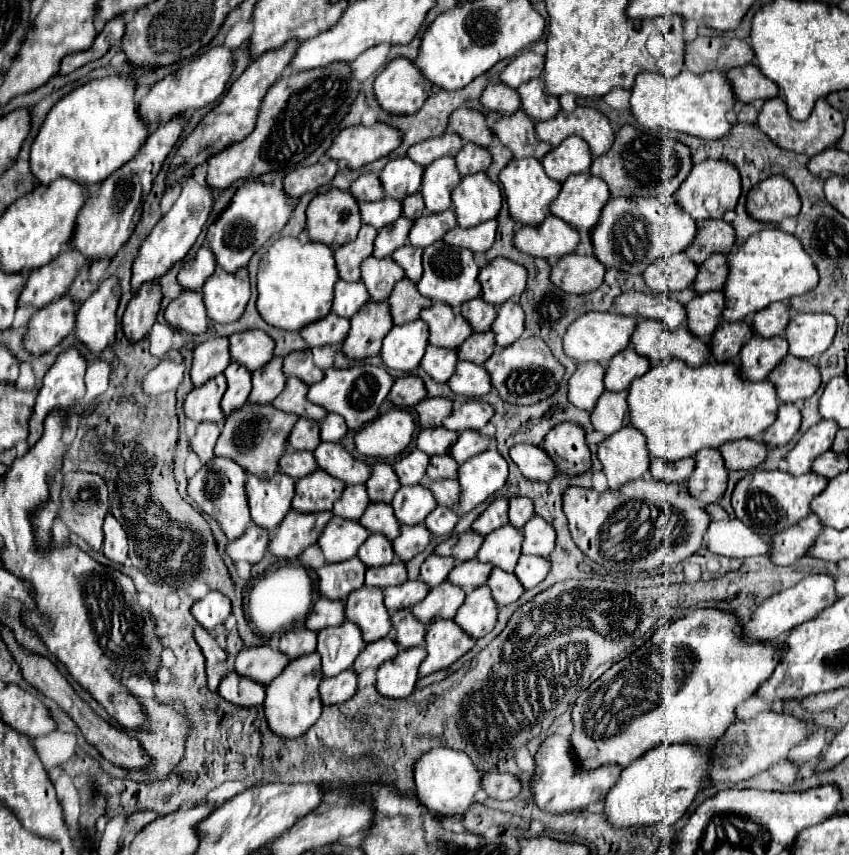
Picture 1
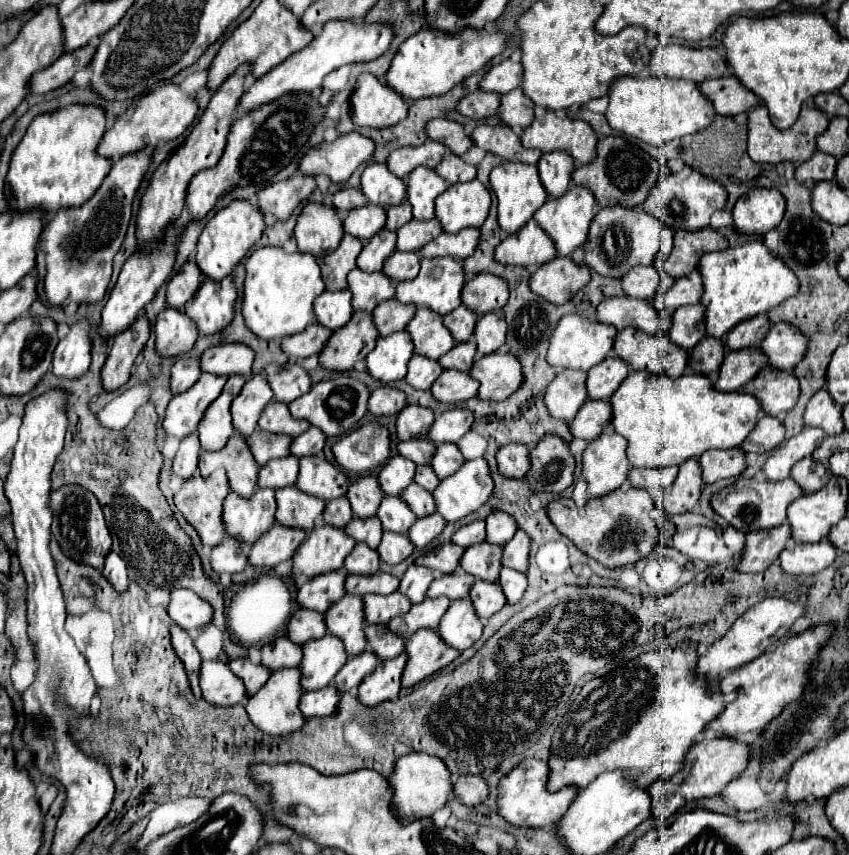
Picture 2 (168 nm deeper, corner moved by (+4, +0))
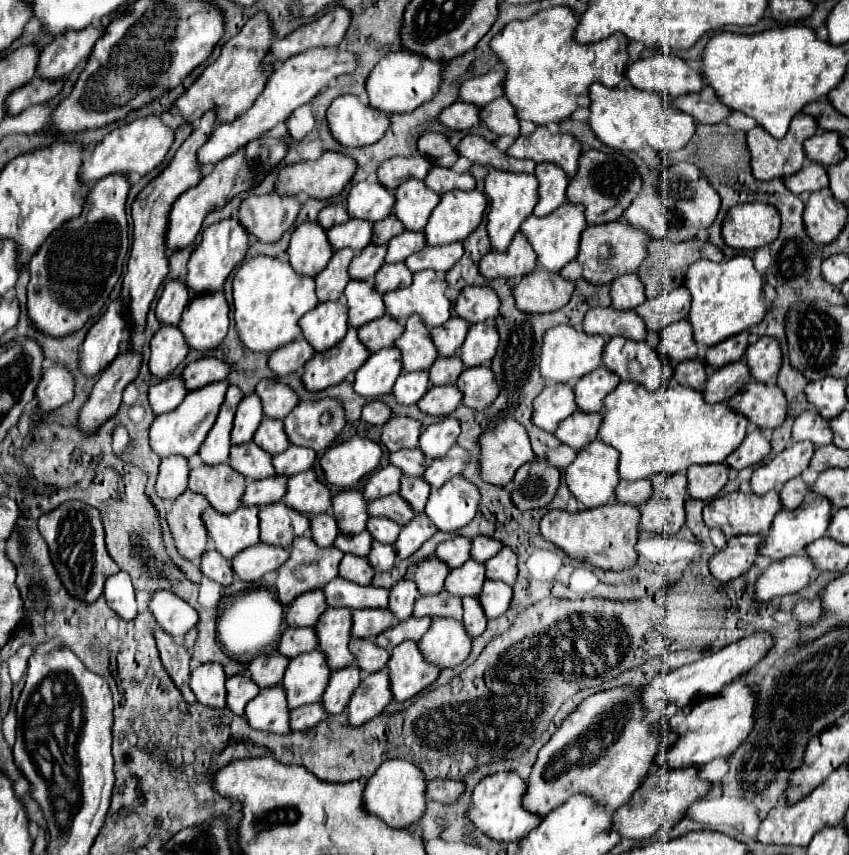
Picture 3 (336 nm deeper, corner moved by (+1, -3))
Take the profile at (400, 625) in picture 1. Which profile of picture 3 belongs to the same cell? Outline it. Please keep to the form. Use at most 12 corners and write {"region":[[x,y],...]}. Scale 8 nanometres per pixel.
{"region":[[352,638],[350,652],[364,672],[380,672],[390,658],[370,638]]}

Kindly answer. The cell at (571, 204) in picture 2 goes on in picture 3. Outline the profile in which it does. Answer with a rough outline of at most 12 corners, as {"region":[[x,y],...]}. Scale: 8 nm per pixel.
{"region":[[564,202],[520,232],[538,264],[560,272],[576,258],[586,228],[582,206]]}

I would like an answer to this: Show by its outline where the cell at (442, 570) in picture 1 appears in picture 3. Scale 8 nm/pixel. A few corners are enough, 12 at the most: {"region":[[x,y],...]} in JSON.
{"region":[[412,580],[390,588],[388,610],[398,622],[410,618],[418,588]]}

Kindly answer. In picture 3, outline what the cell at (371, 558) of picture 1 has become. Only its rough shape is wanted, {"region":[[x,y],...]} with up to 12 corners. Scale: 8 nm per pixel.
{"region":[[346,554],[340,562],[344,580],[370,584],[374,570],[366,558]]}

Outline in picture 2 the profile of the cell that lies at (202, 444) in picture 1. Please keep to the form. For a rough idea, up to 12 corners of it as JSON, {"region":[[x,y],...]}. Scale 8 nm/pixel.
{"region":[[197,433],[181,439],[173,473],[183,479],[199,469]]}

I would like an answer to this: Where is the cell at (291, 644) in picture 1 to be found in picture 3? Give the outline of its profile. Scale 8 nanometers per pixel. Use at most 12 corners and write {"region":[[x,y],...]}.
{"region":[[278,652],[248,664],[258,688],[282,682],[288,658]]}

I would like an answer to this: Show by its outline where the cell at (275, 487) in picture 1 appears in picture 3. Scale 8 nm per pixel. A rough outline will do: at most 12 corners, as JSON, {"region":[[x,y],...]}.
{"region":[[206,508],[202,522],[228,560],[258,544],[258,508]]}

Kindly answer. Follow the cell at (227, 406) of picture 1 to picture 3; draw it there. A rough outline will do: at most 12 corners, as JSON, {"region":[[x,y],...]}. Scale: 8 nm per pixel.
{"region":[[228,386],[214,428],[208,432],[200,458],[224,464],[230,452],[230,432],[240,388]]}

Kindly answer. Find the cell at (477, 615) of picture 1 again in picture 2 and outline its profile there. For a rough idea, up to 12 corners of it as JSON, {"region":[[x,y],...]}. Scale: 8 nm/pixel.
{"region":[[471,599],[453,601],[437,631],[465,651],[481,637],[483,621]]}

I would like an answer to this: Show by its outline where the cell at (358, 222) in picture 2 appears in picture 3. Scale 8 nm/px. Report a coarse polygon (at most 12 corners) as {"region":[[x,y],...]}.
{"region":[[350,218],[330,228],[332,250],[360,252],[372,240],[372,222]]}

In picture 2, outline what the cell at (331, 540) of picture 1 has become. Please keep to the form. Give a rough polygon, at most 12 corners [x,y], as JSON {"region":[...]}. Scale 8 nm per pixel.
{"region":[[319,525],[293,555],[293,573],[343,567],[355,539]]}

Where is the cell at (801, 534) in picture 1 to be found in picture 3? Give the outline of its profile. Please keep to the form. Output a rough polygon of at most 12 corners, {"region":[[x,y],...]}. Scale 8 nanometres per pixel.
{"region":[[762,536],[728,538],[708,566],[720,582],[746,572]]}

